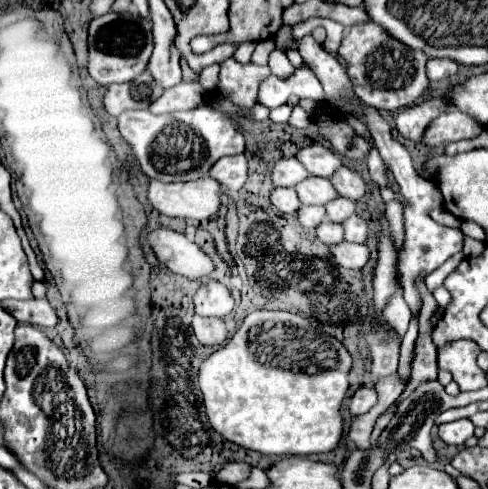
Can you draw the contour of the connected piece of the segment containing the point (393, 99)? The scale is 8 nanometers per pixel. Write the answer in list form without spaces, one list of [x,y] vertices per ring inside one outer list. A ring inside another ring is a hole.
[[[368,22],[350,28],[344,36],[338,56],[346,62],[346,74],[354,86],[356,96],[378,110],[394,110],[394,106],[404,106],[416,102],[428,88],[426,60],[424,52],[418,52],[392,36],[386,36],[378,24]]]

